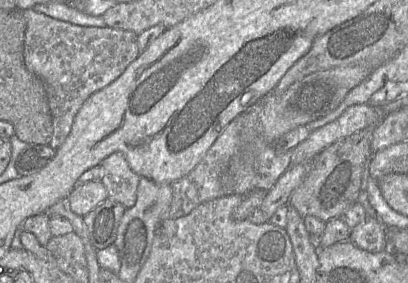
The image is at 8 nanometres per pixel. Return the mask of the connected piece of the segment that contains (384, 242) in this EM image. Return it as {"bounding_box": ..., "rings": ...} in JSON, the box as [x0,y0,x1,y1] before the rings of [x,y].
{"bounding_box":[350,216,389,253],"rings":[[[367,216],[362,223],[351,229],[350,240],[360,249],[371,253],[389,249],[386,226],[378,217]]]}

